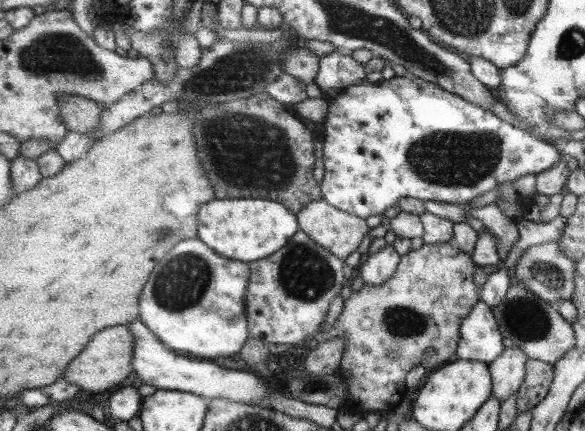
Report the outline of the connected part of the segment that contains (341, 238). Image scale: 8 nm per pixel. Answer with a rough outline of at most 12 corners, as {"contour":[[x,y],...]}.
{"contour":[[323,200],[294,215],[300,232],[340,259],[356,252],[364,219]]}

